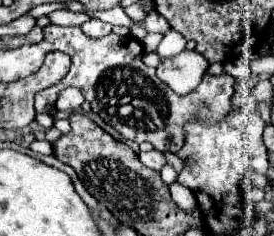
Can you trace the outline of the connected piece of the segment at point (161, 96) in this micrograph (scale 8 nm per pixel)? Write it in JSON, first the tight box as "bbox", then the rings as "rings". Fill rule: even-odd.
{"bbox":[34,25,234,153],"rings":[[[46,25],[44,39],[38,43],[38,47],[68,53],[72,63],[70,71],[60,83],[38,93],[34,105],[36,113],[56,113],[56,99],[60,91],[66,87],[76,87],[82,91],[92,111],[98,113],[108,125],[112,125],[124,139],[136,143],[150,141],[154,149],[170,153],[176,153],[184,145],[184,125],[190,119],[208,119],[208,123],[214,123],[222,121],[230,113],[230,97],[234,93],[234,79],[230,75],[222,73],[218,77],[212,77],[206,73],[196,91],[188,95],[176,95],[166,83],[156,77],[156,71],[152,67],[146,67],[142,63],[142,43],[132,35],[120,37],[110,33],[102,39],[90,39],[82,33],[80,27]]]}

